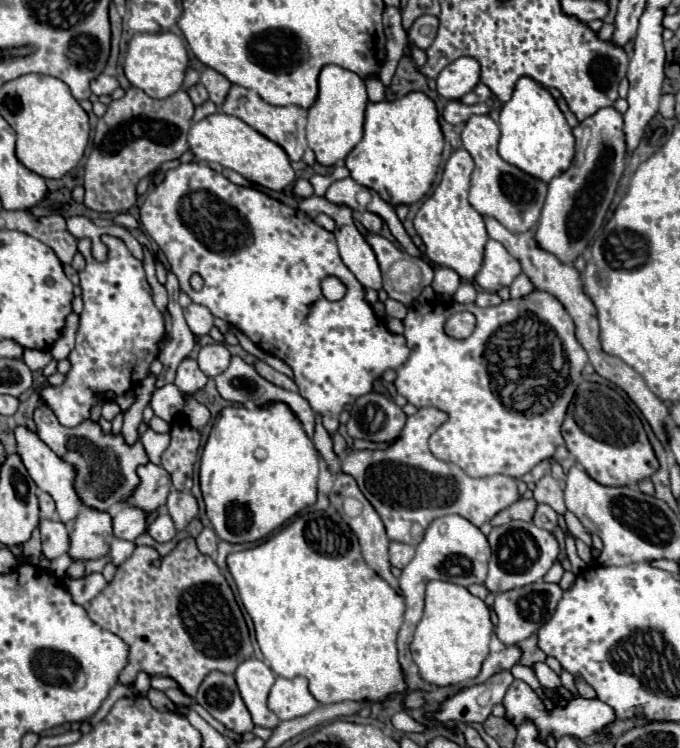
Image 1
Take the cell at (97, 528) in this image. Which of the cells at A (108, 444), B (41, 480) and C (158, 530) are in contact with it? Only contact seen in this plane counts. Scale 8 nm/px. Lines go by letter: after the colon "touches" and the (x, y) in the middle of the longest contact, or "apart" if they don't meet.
A: touches (95, 510)
B: touches (77, 514)
C: apart

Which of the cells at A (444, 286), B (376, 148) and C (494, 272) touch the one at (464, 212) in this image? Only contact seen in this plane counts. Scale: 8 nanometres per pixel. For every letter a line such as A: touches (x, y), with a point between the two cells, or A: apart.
A: touches (448, 267)
B: touches (429, 192)
C: touches (482, 263)

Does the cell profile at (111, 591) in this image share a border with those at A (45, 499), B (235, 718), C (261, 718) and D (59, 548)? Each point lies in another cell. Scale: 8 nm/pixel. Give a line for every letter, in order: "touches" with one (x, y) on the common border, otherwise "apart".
A: apart
B: touches (207, 675)
C: touches (243, 661)
D: apart

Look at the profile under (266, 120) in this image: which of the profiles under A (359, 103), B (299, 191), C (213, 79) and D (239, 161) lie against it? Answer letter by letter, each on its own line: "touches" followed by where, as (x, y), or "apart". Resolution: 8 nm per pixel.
A: touches (305, 129)
B: apart
C: touches (225, 98)
D: touches (259, 133)

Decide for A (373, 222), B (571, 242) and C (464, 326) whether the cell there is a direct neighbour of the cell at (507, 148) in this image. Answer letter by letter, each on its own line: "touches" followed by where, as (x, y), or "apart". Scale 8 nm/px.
A: apart
B: touches (573, 157)
C: apart

